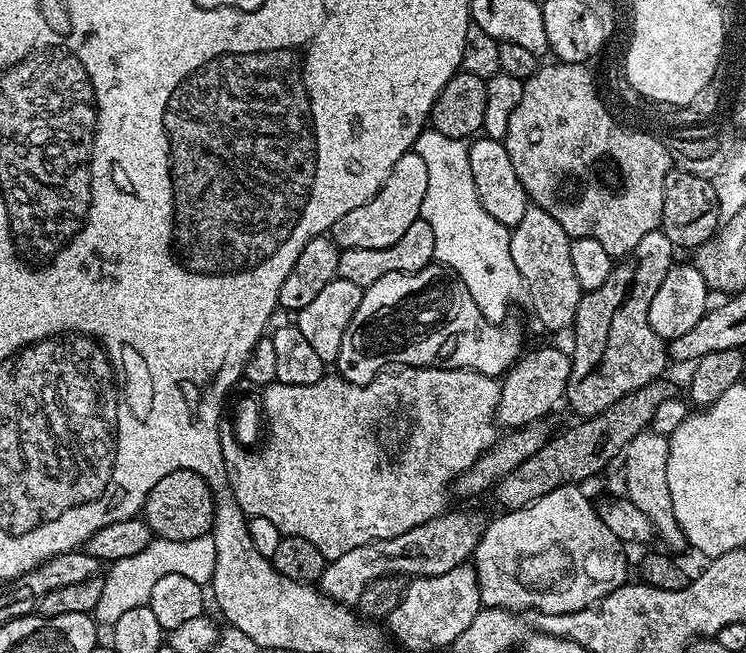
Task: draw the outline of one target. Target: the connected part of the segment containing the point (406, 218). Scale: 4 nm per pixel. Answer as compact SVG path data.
M413 150L398 158L394 170L390 170L377 196L350 210L350 214L342 214L342 218L334 222L330 229L332 241L341 250L382 250L386 246L394 246L394 242L398 242L398 238L406 234L406 229L414 226L414 222L420 219L422 198L426 198L426 162L422 162L422 158L418 158L418 154Z

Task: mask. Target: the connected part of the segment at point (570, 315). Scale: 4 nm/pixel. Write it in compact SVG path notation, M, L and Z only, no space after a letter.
M535 206L528 207L526 214L522 214L522 220L510 231L510 258L514 258L514 266L526 296L528 292L528 300L532 303L532 312L537 322L552 332L567 333L576 323L576 311L582 295L570 258L572 240L566 230L558 226L555 218L550 218L546 210Z

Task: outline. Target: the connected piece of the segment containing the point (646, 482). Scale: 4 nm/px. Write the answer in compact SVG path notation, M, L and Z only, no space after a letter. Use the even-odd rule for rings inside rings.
M645 430L637 434L622 453L624 460L624 488L626 498L646 514L652 523L652 531L665 544L668 550L685 547L684 531L678 526L678 518L674 518L674 502L670 502L670 485L666 483L666 462L670 458L668 437Z

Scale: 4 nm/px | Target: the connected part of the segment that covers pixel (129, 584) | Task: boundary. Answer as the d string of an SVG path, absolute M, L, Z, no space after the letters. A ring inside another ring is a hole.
M209 533L184 541L168 541L155 537L141 553L134 554L133 557L118 559L109 565L110 570L108 576L106 572L103 577L102 593L92 613L93 617L99 625L117 625L124 619L127 611L147 604L156 582L169 574L185 575L195 584L209 585L216 562L214 540Z

